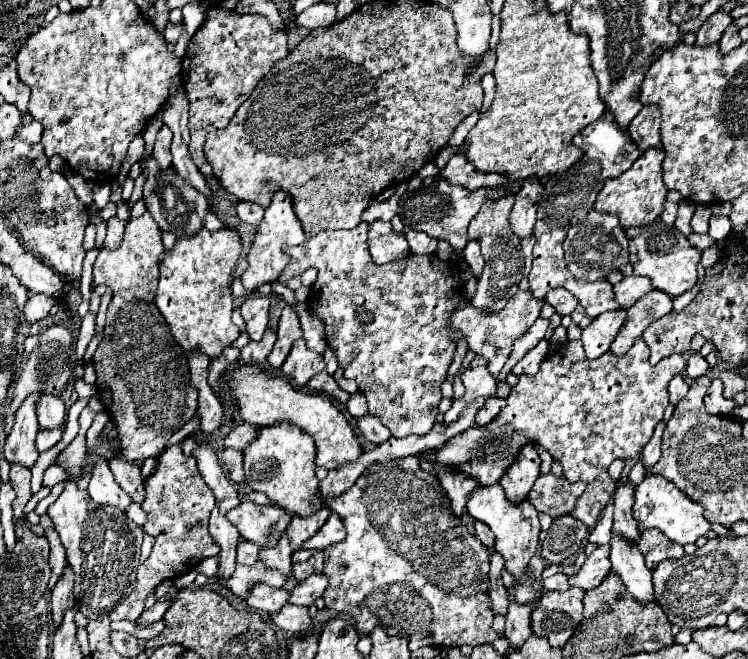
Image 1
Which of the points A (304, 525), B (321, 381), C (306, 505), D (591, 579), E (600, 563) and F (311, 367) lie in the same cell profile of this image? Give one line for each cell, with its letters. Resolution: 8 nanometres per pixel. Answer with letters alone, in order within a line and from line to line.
A
B
C
D E
F

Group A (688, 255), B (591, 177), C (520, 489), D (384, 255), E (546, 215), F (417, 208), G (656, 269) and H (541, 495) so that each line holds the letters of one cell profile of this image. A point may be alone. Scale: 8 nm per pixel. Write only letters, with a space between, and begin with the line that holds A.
A G
B E
C
D
F
H

